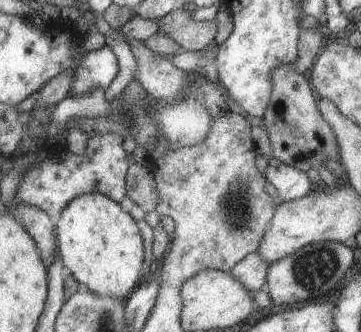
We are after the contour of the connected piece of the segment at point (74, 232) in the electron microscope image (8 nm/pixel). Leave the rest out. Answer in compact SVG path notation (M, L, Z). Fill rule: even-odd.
M82 195L70 203L70 207L62 213L62 219L56 221L58 239L60 239L60 255L64 259L66 271L72 273L80 285L88 285L94 293L104 297L116 297L128 301L128 297L136 291L142 277L144 267L144 239L138 229L138 219L124 209L122 203L114 201L108 195Z

